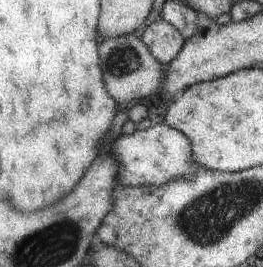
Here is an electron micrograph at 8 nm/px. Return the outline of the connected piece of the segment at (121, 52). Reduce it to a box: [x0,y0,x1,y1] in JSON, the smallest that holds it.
[99,34,163,107]

